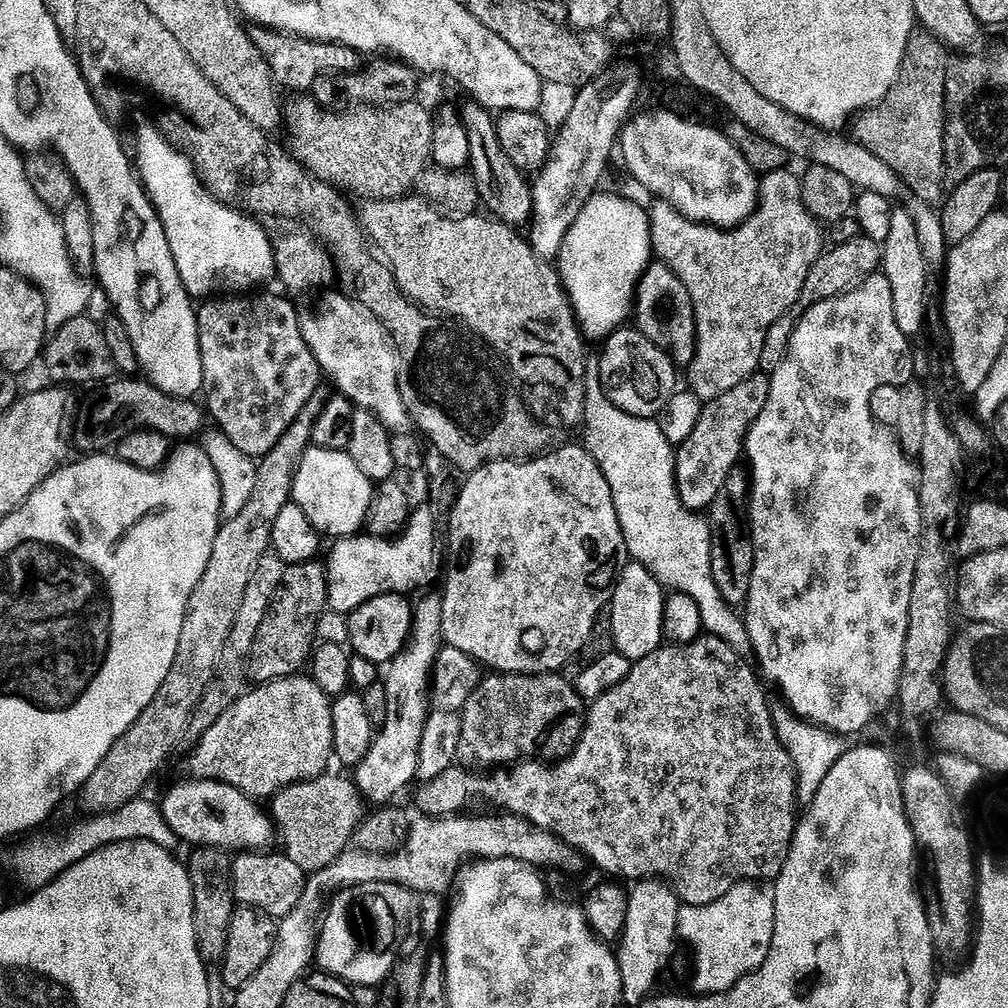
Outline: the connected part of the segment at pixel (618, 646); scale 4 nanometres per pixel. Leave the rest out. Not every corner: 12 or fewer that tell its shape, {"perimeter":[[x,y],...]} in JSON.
{"perimeter":[[632,562],[612,590],[612,642],[627,660],[665,643],[666,592]]}

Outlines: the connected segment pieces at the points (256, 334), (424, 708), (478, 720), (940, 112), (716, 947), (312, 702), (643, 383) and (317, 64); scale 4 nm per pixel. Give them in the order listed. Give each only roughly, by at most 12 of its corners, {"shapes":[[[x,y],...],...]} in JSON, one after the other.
{"shapes":[[[199,305],[202,404],[270,454],[322,373],[297,305]],[[441,597],[415,601],[387,665],[386,722],[354,783],[384,806],[416,780],[443,638]],[[488,674],[462,709],[460,756],[563,758],[586,702],[563,675]],[[913,34],[855,143],[924,206],[946,199],[950,58]],[[776,889],[681,907],[692,988],[728,992],[766,962]],[[304,674],[244,697],[188,768],[253,798],[333,763],[333,701]],[[632,326],[598,356],[606,398],[659,417],[677,365]],[[250,32],[285,93],[361,71],[344,44]]]}

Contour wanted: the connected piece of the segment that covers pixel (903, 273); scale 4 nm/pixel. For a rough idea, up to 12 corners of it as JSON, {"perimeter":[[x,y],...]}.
{"perimeter":[[893,207],[882,275],[898,330],[926,328],[930,265],[911,211]]}

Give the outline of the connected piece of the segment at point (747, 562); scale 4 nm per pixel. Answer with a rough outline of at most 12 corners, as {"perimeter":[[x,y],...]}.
{"perimeter":[[726,478],[706,513],[710,574],[733,610],[747,604],[754,542],[750,482]]}

